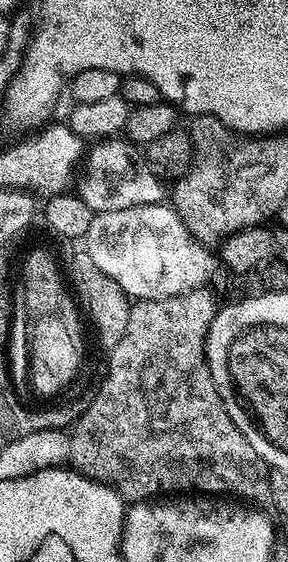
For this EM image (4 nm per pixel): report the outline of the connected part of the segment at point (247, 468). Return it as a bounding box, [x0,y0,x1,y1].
[68,296,269,502]

